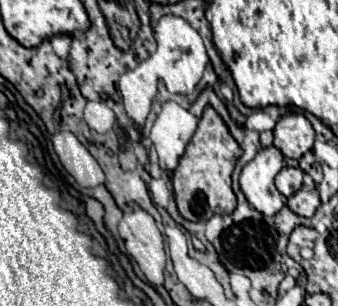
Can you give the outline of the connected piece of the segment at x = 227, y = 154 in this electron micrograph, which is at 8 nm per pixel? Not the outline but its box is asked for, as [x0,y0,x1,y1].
[173,106,241,222]

